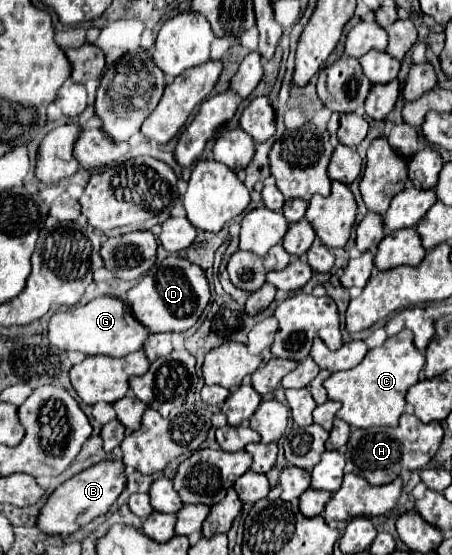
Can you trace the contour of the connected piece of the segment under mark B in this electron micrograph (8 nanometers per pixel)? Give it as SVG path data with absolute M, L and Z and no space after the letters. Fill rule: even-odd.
M107 460L107 462L99 462L79 474L75 474L73 478L69 478L67 482L63 482L61 486L57 486L51 496L47 498L45 506L41 508L39 516L37 516L37 528L43 534L49 536L69 536L73 532L77 532L81 526L89 524L93 518L105 514L109 510L109 506L119 498L119 494L125 488L125 466L121 460Z

